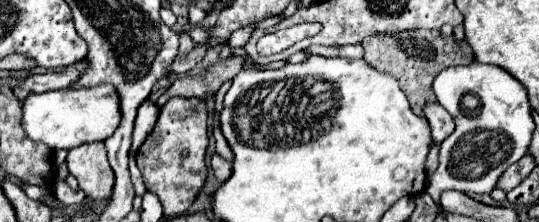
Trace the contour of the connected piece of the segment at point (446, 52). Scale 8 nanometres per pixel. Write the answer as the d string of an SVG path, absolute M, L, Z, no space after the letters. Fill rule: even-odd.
M410 30L400 32L398 36L370 36L364 38L364 60L368 66L374 66L378 72L394 76L402 90L406 92L412 110L422 116L422 110L426 104L436 102L436 96L432 92L432 80L438 72L442 72L448 66L458 64L470 64L474 60L474 54L466 42L458 44L452 36L444 38L438 30Z

